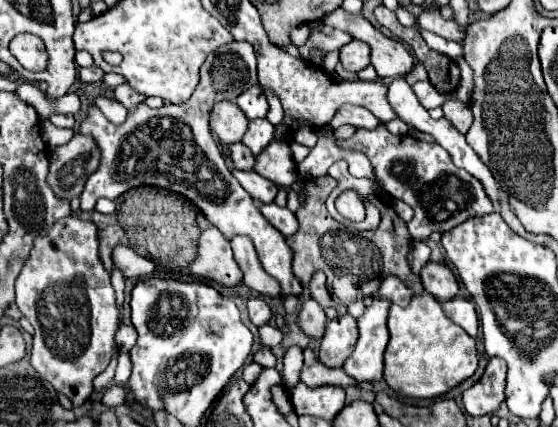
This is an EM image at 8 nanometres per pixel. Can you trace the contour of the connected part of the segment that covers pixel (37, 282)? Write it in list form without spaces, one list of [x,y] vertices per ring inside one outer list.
[[[70,216],[62,218],[44,238],[40,238],[40,242],[36,242],[24,270],[20,272],[20,278],[16,280],[16,304],[34,326],[34,346],[30,352],[34,370],[60,394],[68,396],[74,406],[84,406],[94,392],[92,380],[104,372],[110,362],[114,334],[118,330],[116,296],[110,284],[110,274],[102,268],[98,258],[98,238],[92,222]]]

